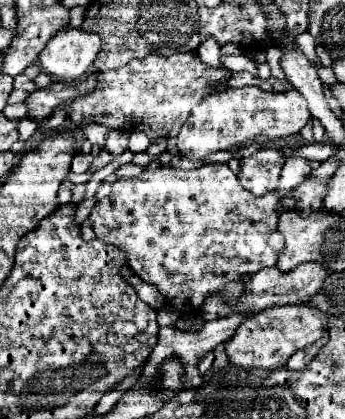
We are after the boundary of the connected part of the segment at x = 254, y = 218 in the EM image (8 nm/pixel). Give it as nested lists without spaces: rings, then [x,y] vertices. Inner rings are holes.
[[[205,163],[203,167],[189,171],[157,167],[147,169],[137,177],[117,179],[113,183],[111,195],[97,201],[89,219],[97,239],[123,249],[133,273],[155,285],[171,305],[181,307],[181,313],[187,313],[187,305],[199,309],[203,299],[213,293],[223,293],[225,301],[235,301],[245,289],[239,279],[241,275],[257,273],[259,269],[273,267],[277,263],[277,257],[284,249],[284,238],[277,233],[277,207],[283,197],[293,197],[297,201],[295,209],[303,215],[309,215],[311,211],[323,207],[325,193],[325,183],[305,181],[283,195],[271,191],[263,197],[255,197],[253,193],[247,193],[239,185],[239,177],[221,163]]]

